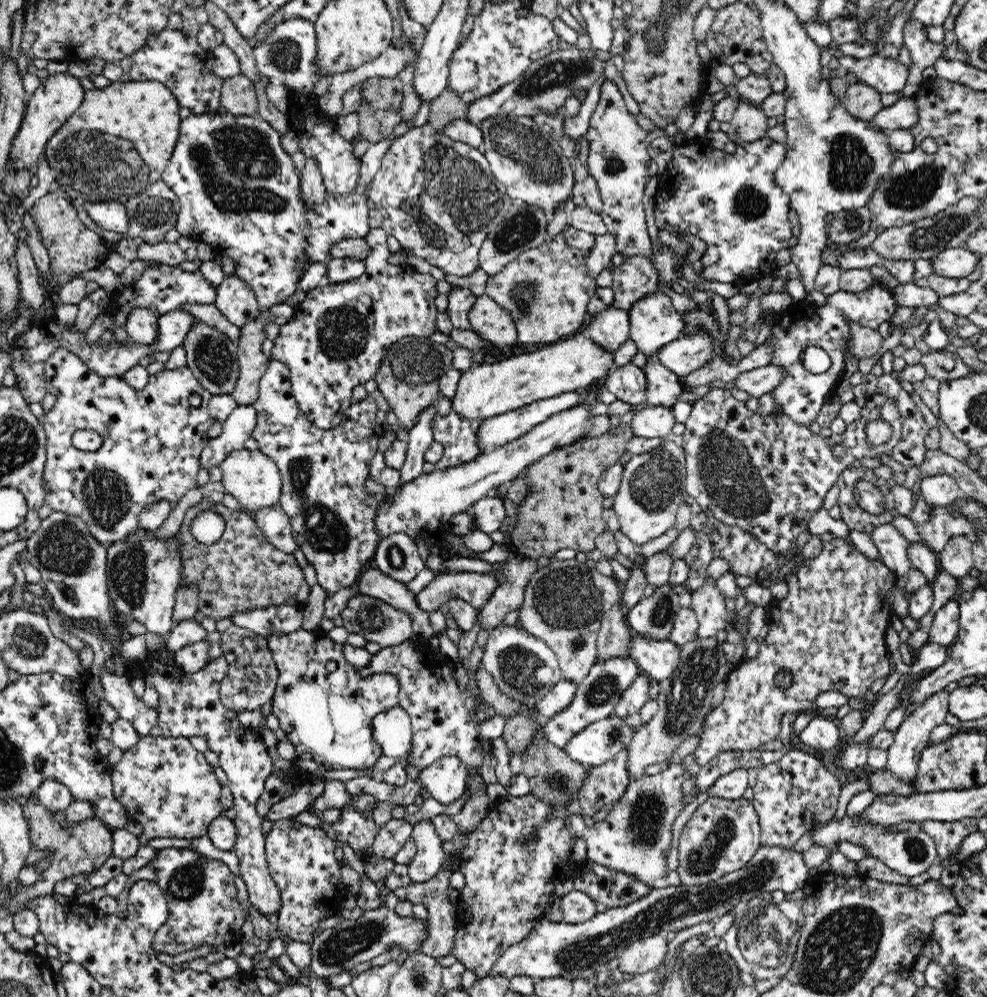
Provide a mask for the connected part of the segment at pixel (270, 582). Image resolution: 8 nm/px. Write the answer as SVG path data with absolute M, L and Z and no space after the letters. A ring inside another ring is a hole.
M203 500L189 508L184 515L179 530L183 550L181 586L186 586L190 582L199 584L200 598L197 607L203 611L204 616L210 616L218 621L234 613L257 613L269 606L305 605L311 587L306 583L304 573L298 567L294 555L282 552L270 544L251 513L239 509L231 514L222 503L214 506L208 500ZM210 510L217 510L226 518L224 532L220 540L204 544L194 538L191 524L200 513Z

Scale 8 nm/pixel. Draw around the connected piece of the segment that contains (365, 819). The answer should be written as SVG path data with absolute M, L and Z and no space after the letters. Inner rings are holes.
M352 804L340 809L340 820L336 823L321 819L320 829L338 844L345 843L363 863L374 855L374 842L380 828L376 826L373 811L356 811Z

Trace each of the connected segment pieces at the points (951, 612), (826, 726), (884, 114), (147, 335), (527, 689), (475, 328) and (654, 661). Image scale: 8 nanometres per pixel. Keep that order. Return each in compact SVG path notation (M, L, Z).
M951 600L933 616L928 640L950 648L959 630L959 605L957 601Z
M821 715L814 716L807 726L798 733L798 738L803 744L808 744L813 749L830 749L832 753L839 752L848 742L844 742L840 738L838 726Z
M902 96L895 103L884 107L873 119L874 126L891 132L899 128L910 130L920 122L915 97Z
M136 306L127 315L124 326L130 340L144 345L155 344L158 339L158 318L152 311Z
M503 623L491 629L481 664L494 677L500 690L521 704L536 704L563 678L555 652L543 640L523 628Z
M488 295L477 296L469 311L470 330L496 348L509 349L517 343L510 314Z
M633 634L630 654L637 662L640 672L657 682L666 680L676 670L680 660L680 647L669 638L657 641Z

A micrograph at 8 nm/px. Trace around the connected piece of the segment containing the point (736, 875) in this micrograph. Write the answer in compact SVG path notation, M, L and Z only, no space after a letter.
M762 845L756 850L754 857L735 872L726 874L717 882L702 885L679 885L662 886L658 889L648 890L648 894L626 906L606 908L602 912L596 912L590 920L585 920L581 924L567 924L564 921L555 923L544 918L537 922L528 938L522 940L520 944L512 946L505 951L501 958L494 964L491 974L500 974L510 979L512 976L530 976L535 980L552 977L562 977L568 980L583 978L585 981L590 976L596 975L602 970L610 960L619 956L630 944L654 934L667 934L683 929L689 929L702 924L702 922L716 922L724 914L732 910L742 908L751 898L762 897L764 892L772 893L774 890L782 892L794 892L802 888L811 877L810 868L806 865L804 854L797 852L792 847Z

